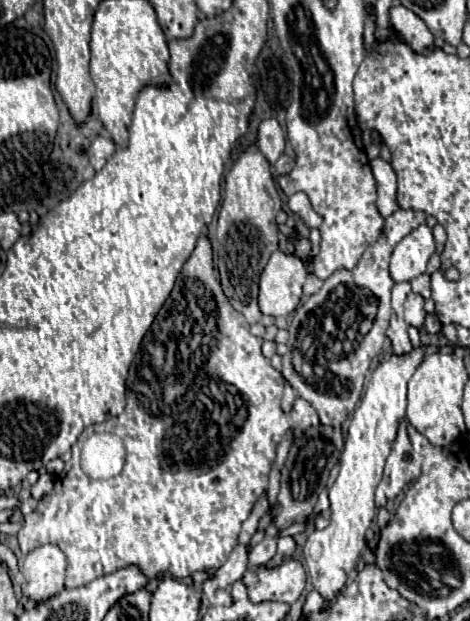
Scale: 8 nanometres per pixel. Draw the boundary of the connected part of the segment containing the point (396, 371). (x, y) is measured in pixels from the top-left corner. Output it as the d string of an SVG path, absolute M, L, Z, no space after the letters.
M414 347L410 353L390 355L384 359L376 367L364 399L354 411L350 437L346 437L346 445L340 455L340 475L330 489L330 525L322 531L312 531L304 545L304 559L308 563L314 589L324 599L332 599L342 589L350 571L356 567L362 549L366 547L364 535L372 523L372 517L376 515L374 491L382 479L384 463L390 455L398 425L406 417L406 385L422 363L424 353L426 347Z

